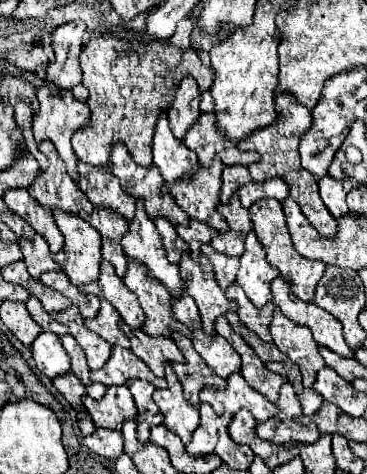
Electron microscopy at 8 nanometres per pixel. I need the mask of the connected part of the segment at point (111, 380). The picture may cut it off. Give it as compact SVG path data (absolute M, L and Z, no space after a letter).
M122 346L112 348L110 360L104 364L102 370L92 372L92 382L100 382L104 386L120 386L126 384L130 378L148 380L156 388L166 388L166 380L152 374L152 370L130 350Z

